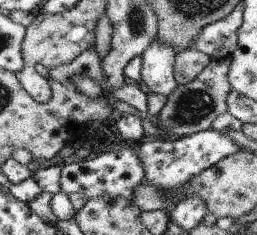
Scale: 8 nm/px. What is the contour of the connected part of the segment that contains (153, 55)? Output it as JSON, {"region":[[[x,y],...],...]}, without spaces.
{"region":[[[155,39],[141,56],[142,87],[152,94],[170,95],[178,84],[173,72],[176,52],[168,44],[160,44]]]}

